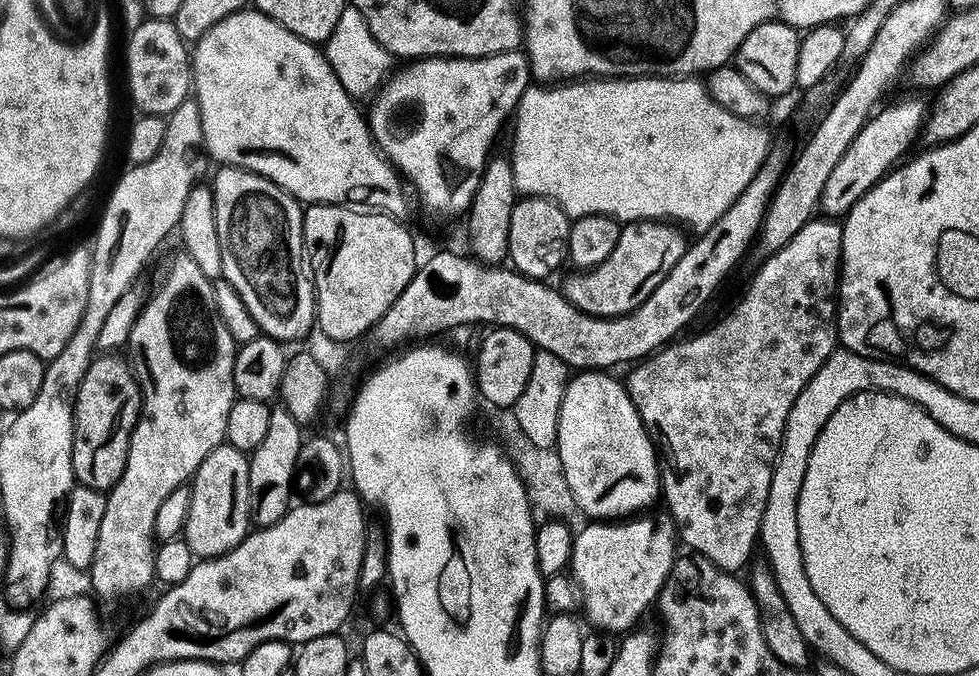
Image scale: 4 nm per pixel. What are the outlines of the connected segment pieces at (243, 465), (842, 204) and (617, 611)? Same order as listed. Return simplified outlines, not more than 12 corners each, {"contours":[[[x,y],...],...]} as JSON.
{"contours":[[[224,443],[191,481],[183,539],[232,552],[269,528],[247,451]],[[924,104],[877,111],[831,174],[821,211],[842,218],[909,155]],[[671,515],[592,522],[570,576],[582,612],[627,634],[678,559]]]}

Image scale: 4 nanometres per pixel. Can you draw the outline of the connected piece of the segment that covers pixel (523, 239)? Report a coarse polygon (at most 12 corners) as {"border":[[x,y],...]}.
{"border":[[523,197],[508,255],[530,280],[567,261],[572,220],[552,200]]}

